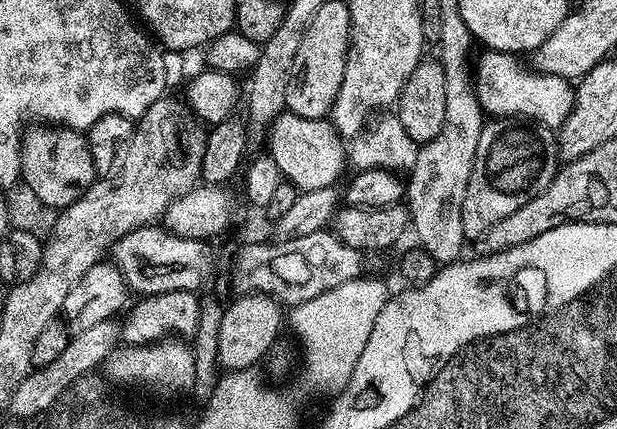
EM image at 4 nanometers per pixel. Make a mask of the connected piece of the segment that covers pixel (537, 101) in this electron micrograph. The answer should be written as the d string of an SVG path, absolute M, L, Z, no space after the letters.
M493 51L482 52L482 57L475 67L475 94L478 104L486 114L494 113L497 117L513 117L509 119L524 119L529 123L536 123L549 131L560 129L561 124L567 119L567 115L573 106L574 86L566 78L554 73L542 73L536 68L524 65L524 60L518 59L511 53L498 53Z

